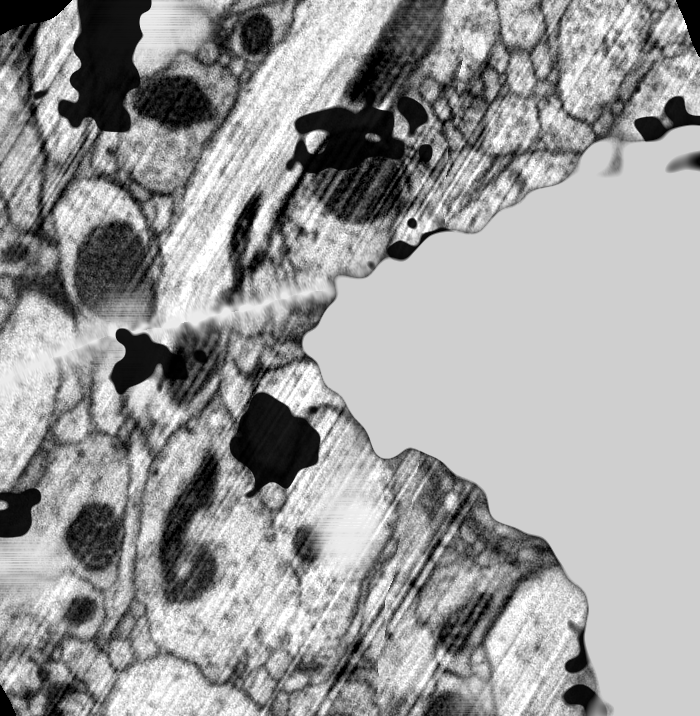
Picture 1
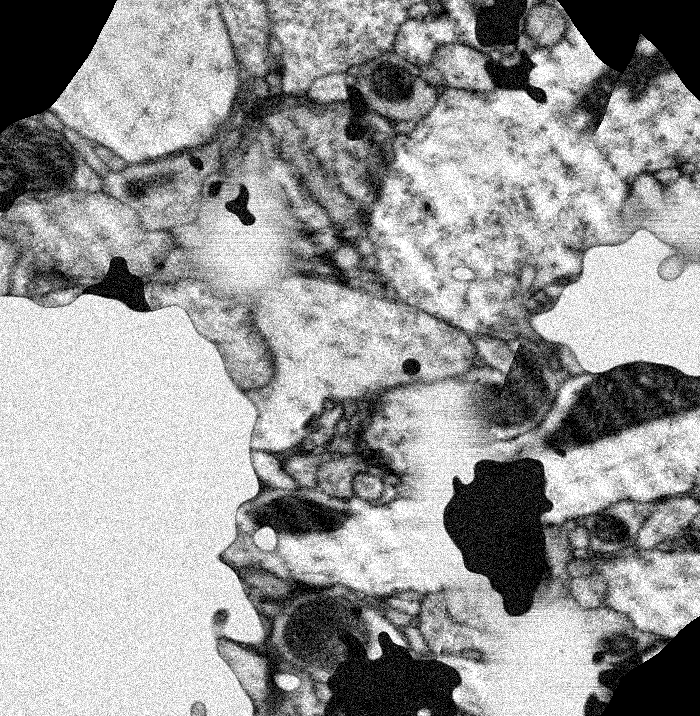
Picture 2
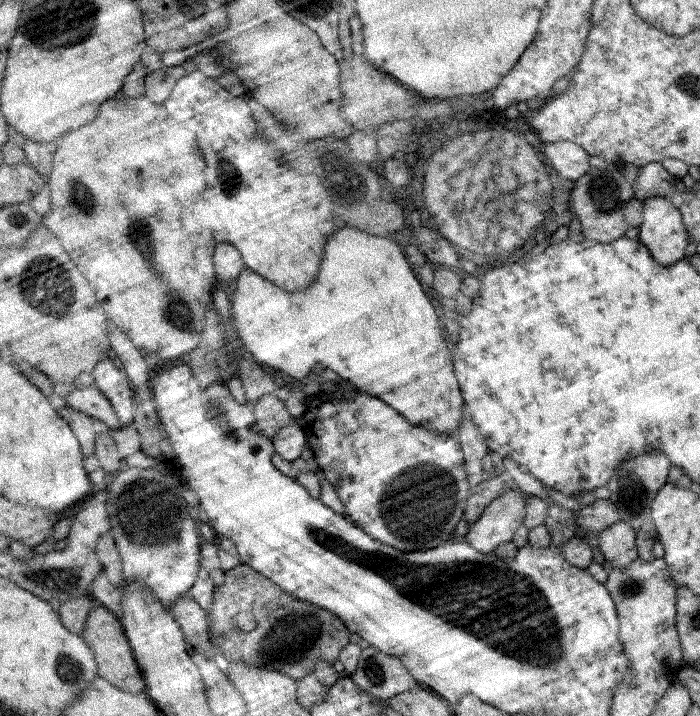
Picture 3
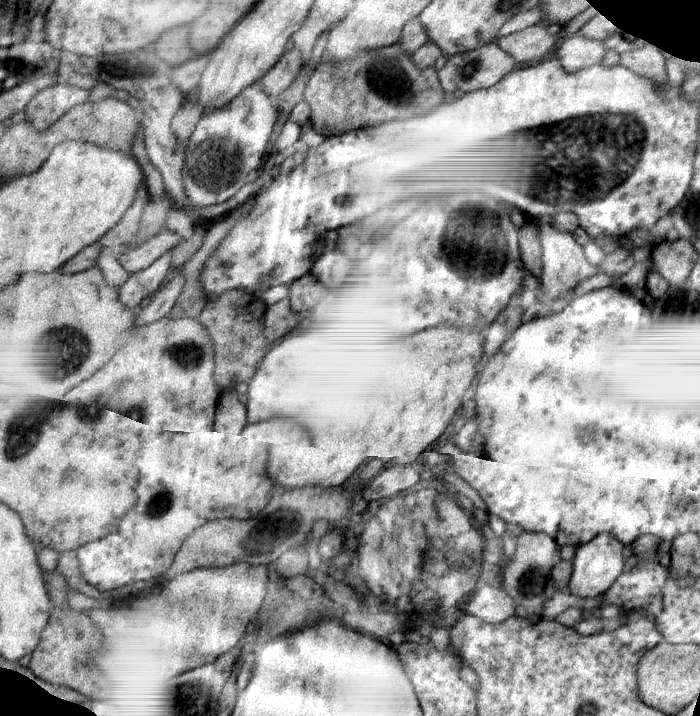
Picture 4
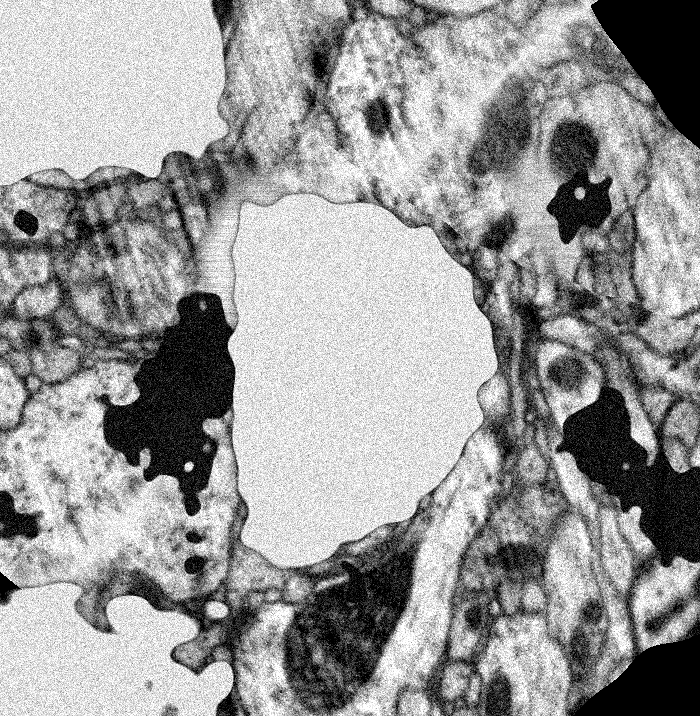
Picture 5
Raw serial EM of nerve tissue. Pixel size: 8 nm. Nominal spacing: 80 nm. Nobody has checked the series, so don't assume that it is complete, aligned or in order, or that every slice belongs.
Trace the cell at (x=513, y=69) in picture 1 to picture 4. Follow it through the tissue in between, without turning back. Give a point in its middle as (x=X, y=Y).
(x=675, y=260)

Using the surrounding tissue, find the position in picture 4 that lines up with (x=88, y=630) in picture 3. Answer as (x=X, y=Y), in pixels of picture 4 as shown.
(x=188, y=30)

